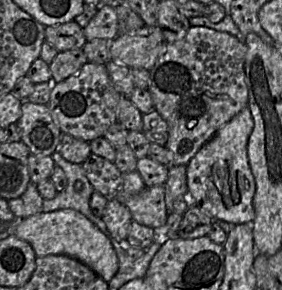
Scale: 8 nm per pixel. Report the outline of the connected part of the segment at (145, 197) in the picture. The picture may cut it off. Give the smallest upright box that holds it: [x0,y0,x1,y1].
[116,185,168,229]

